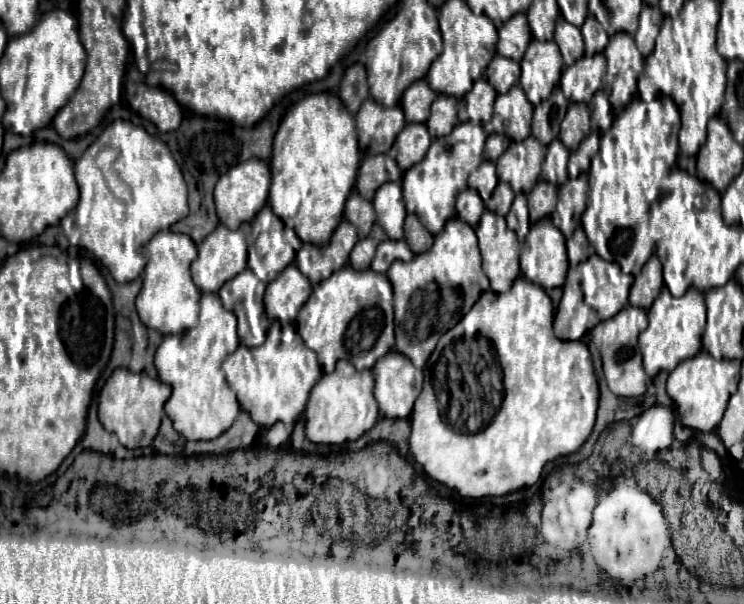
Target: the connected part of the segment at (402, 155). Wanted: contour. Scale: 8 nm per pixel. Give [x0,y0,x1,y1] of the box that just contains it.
[389,124,431,172]

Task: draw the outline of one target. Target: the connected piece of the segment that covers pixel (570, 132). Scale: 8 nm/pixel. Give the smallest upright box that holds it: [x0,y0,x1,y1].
[561,104,591,150]

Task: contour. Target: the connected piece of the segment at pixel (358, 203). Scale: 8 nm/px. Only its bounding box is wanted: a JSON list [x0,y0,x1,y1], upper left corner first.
[345,192,375,238]

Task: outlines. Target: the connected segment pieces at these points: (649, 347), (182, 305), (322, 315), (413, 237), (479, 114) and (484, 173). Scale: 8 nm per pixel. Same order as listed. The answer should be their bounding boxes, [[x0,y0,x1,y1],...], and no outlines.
[[638,288,705,376],[137,230,199,334],[297,266,395,374],[405,214,433,254],[458,78,496,126],[469,160,497,202]]

